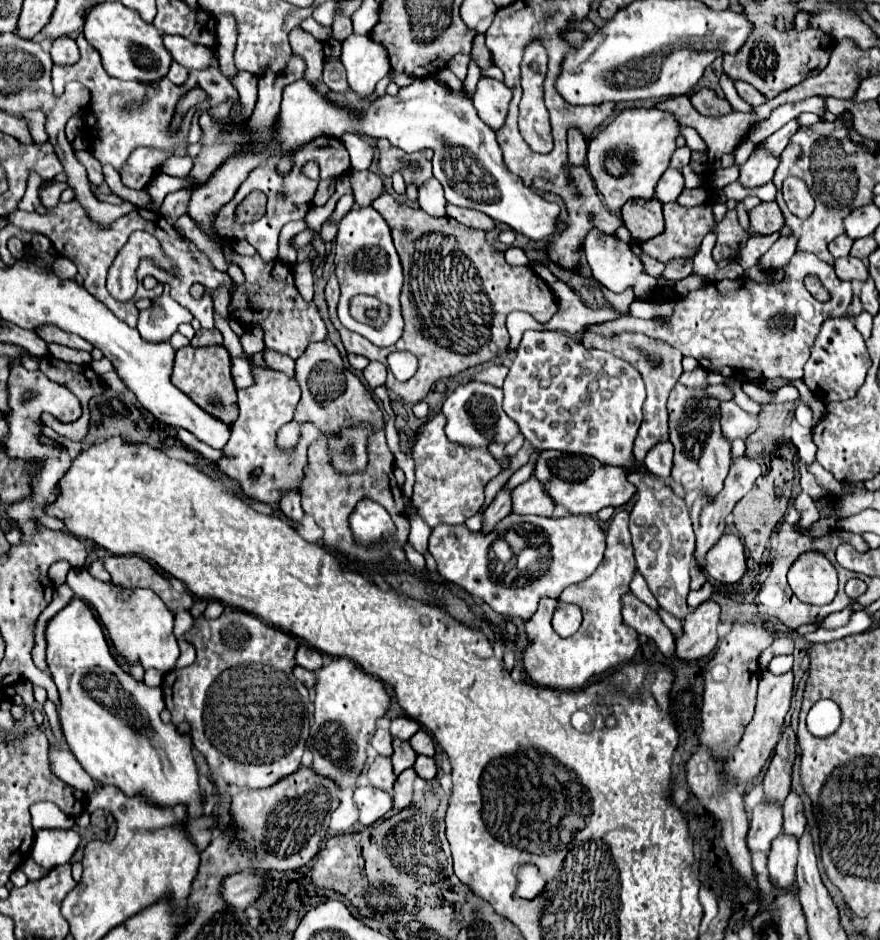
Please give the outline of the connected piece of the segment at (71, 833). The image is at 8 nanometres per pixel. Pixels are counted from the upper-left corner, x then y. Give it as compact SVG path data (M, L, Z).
M37 830L31 848L31 858L39 866L51 870L69 862L79 844L81 836L75 830Z

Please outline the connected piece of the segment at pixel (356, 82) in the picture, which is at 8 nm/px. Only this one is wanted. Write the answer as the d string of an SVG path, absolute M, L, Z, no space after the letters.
M347 36L343 42L341 60L347 70L349 86L363 98L371 96L375 92L375 84L391 70L385 48L369 36Z

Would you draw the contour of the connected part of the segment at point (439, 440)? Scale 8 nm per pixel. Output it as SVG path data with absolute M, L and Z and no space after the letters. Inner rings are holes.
M441 412L421 426L409 454L415 460L417 476L411 500L431 528L439 524L463 524L475 516L485 504L483 488L501 472L501 462L487 448L461 448L461 444L451 444L445 436L445 416Z

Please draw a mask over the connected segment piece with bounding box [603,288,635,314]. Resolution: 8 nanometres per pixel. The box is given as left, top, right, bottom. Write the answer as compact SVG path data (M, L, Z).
M628 288L625 292L621 292L621 294L613 294L613 292L607 292L607 290L603 290L603 292L605 292L605 296L609 298L609 304L613 304L615 308L619 308L623 314L627 314L629 304L635 300L635 296L631 288Z

